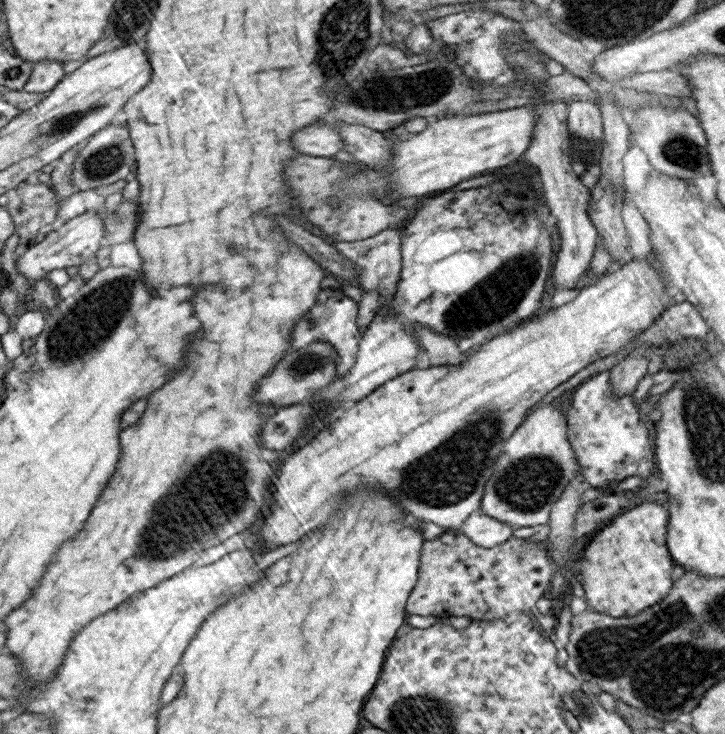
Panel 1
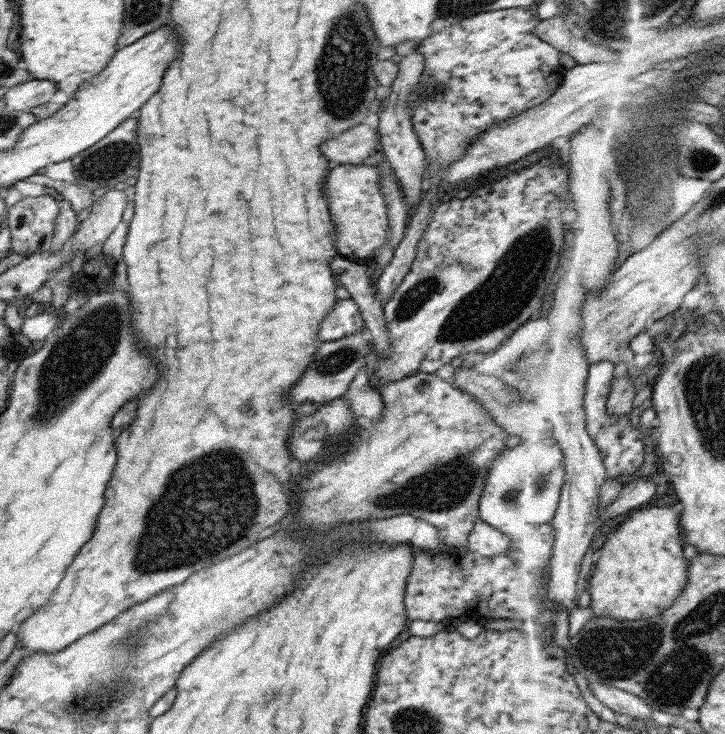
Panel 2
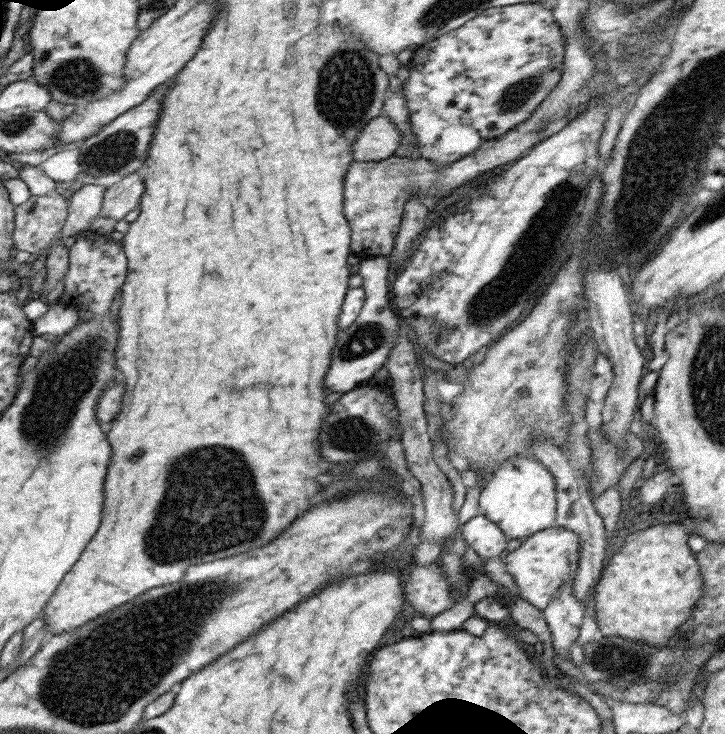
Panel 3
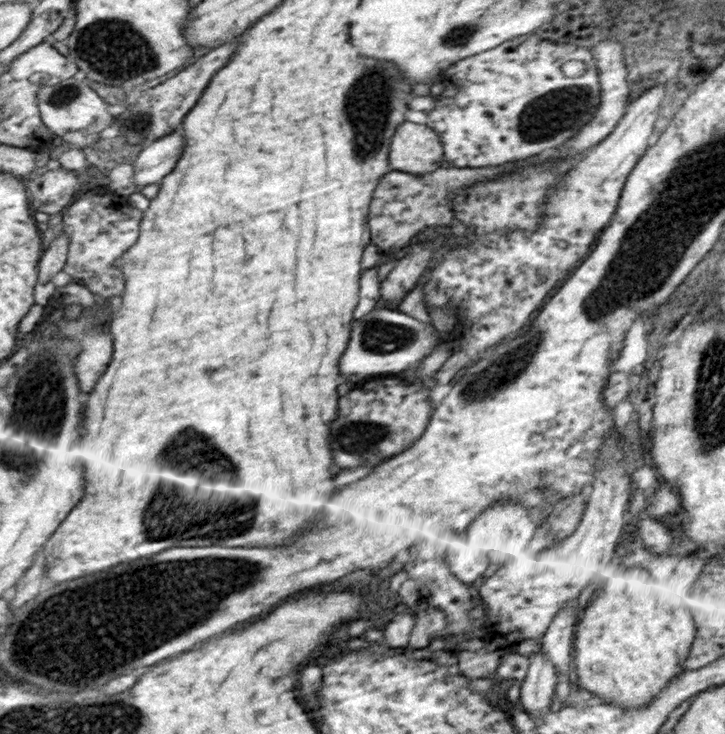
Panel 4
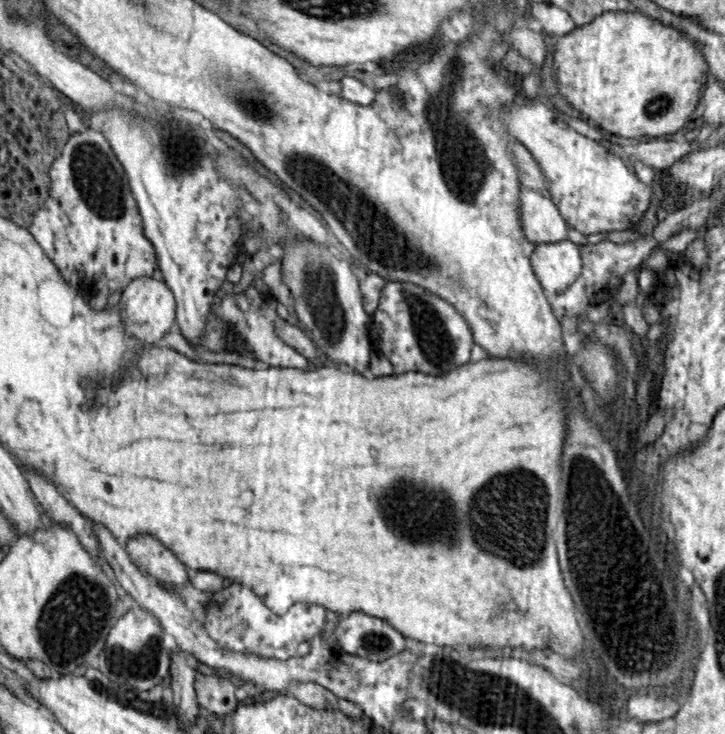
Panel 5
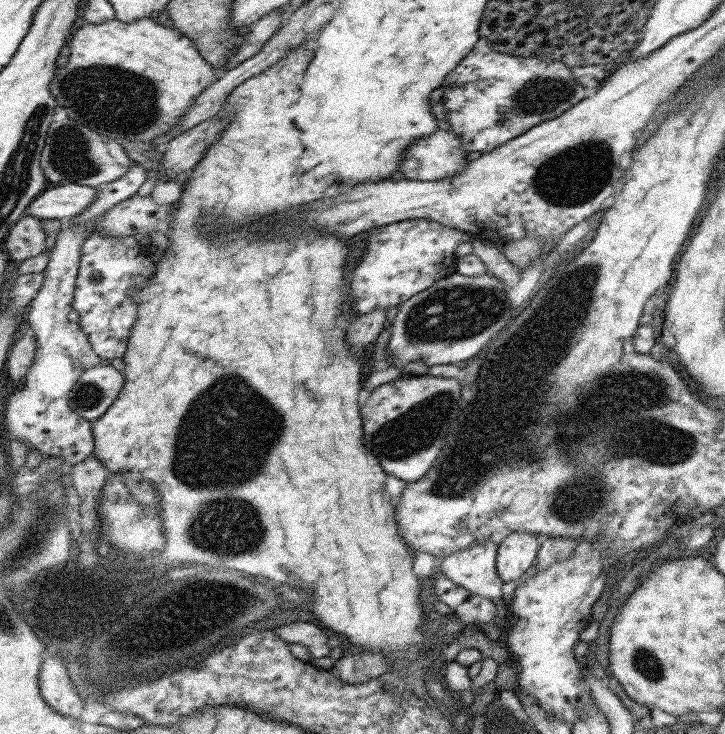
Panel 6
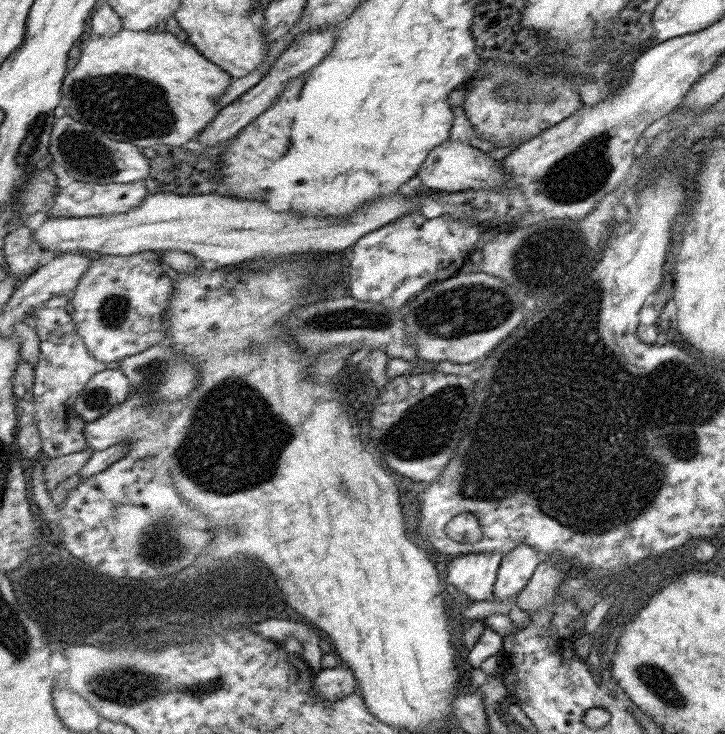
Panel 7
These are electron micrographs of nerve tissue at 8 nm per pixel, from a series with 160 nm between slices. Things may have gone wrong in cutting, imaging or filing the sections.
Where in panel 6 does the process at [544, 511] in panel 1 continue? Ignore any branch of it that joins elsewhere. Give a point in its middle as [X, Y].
[517, 554]

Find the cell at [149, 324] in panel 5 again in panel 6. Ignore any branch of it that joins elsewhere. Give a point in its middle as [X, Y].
[440, 155]

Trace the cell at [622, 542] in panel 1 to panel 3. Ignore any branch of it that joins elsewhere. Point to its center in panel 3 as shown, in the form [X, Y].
[650, 587]

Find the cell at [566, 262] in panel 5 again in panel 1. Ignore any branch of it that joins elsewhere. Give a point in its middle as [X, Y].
[484, 531]

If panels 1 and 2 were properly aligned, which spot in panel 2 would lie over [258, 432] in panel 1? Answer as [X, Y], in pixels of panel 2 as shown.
[257, 438]

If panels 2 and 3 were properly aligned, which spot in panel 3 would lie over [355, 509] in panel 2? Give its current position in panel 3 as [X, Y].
[356, 503]

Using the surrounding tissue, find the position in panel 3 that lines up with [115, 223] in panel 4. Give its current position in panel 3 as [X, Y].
[104, 253]

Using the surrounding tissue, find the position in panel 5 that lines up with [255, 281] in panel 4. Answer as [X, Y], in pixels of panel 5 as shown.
[284, 476]

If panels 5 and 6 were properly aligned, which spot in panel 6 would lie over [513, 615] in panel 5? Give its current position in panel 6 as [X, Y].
[122, 529]

